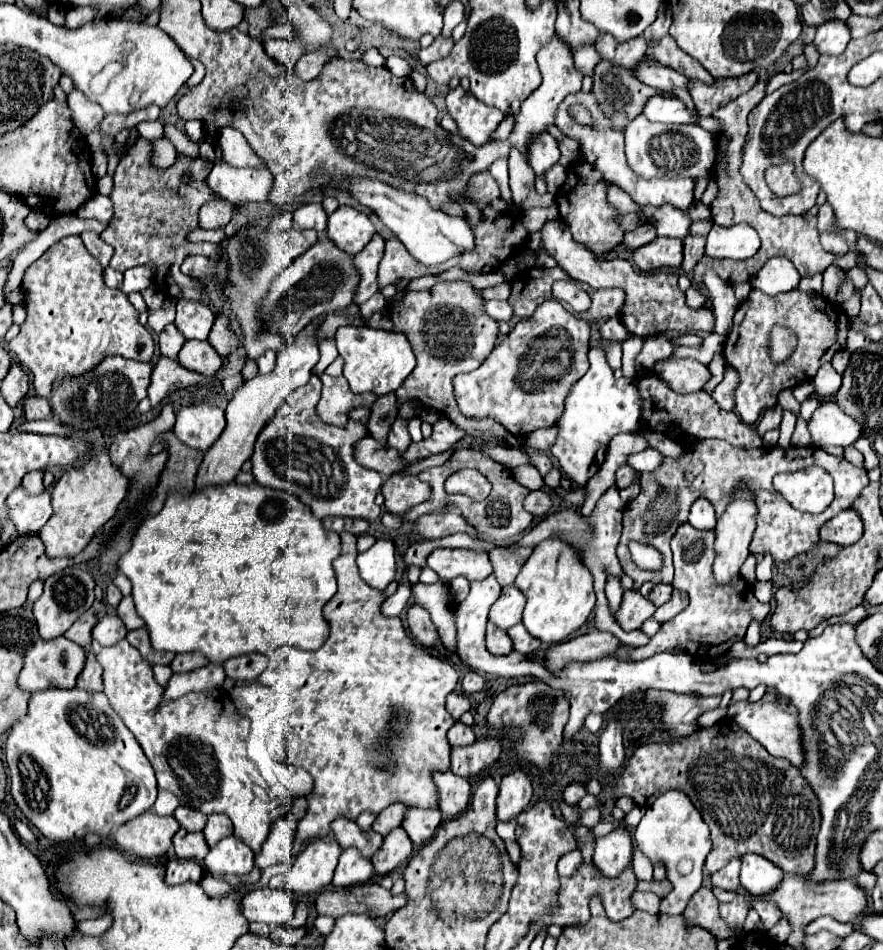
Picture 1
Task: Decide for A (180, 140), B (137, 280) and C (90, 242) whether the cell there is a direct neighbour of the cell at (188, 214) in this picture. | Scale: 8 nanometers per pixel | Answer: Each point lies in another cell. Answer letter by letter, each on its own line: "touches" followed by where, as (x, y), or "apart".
A: touches (189, 157)
B: touches (142, 265)
C: touches (110, 246)

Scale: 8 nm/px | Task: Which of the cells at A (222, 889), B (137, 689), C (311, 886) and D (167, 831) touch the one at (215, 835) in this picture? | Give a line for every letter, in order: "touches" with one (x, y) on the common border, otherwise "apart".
A: apart
B: touches (228, 818)
C: apart
D: apart

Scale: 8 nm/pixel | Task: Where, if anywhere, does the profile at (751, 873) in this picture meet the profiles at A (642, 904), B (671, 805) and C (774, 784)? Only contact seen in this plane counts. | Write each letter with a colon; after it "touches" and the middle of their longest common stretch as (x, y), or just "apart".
A: apart
B: apart
C: touches (764, 858)

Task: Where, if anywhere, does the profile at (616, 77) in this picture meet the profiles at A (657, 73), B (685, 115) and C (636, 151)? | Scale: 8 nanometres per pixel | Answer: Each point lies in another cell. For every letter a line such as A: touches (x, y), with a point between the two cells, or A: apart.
A: touches (647, 84)
B: touches (651, 98)
C: touches (630, 121)

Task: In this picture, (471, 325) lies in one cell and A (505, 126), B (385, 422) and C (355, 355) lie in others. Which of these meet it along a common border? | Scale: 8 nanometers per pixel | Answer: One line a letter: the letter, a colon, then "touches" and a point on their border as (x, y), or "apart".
A: apart
B: touches (395, 400)
C: touches (412, 352)

